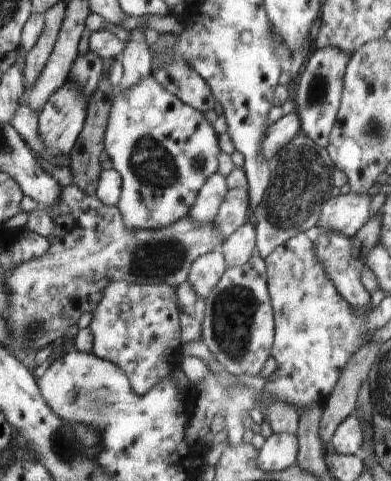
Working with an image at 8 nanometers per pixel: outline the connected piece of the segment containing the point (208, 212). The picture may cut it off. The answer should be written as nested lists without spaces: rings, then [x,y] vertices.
[[[216,172],[211,175],[199,189],[187,215],[198,226],[212,224],[228,190],[222,174]]]

